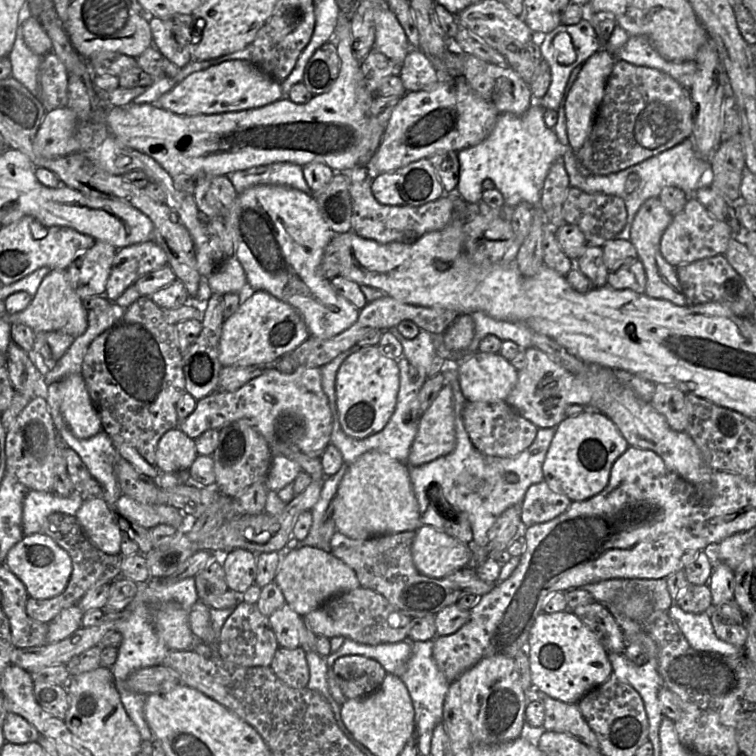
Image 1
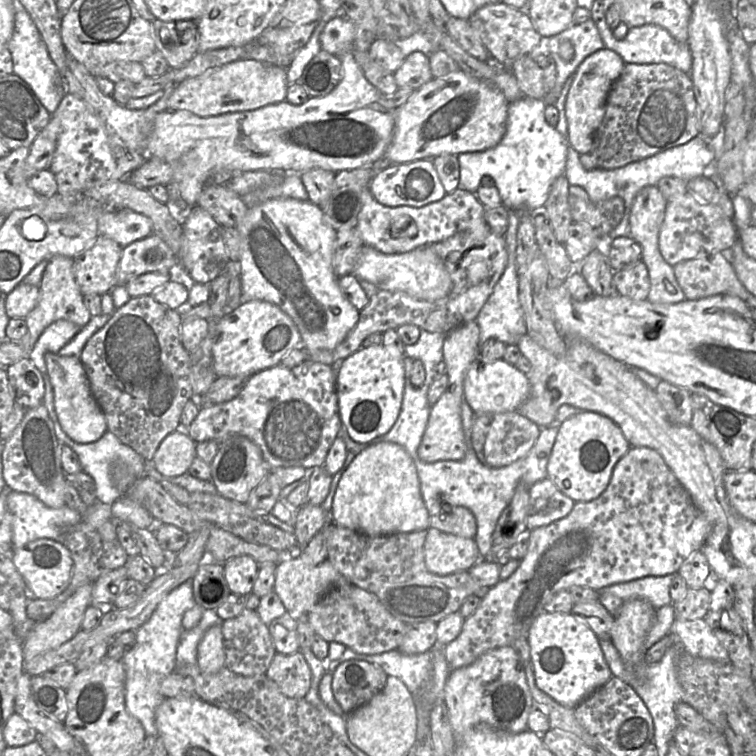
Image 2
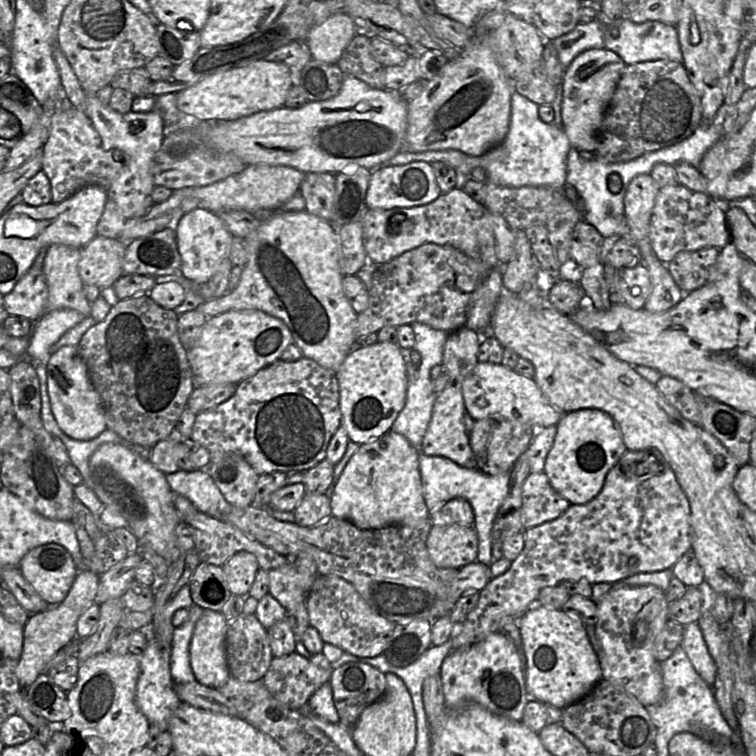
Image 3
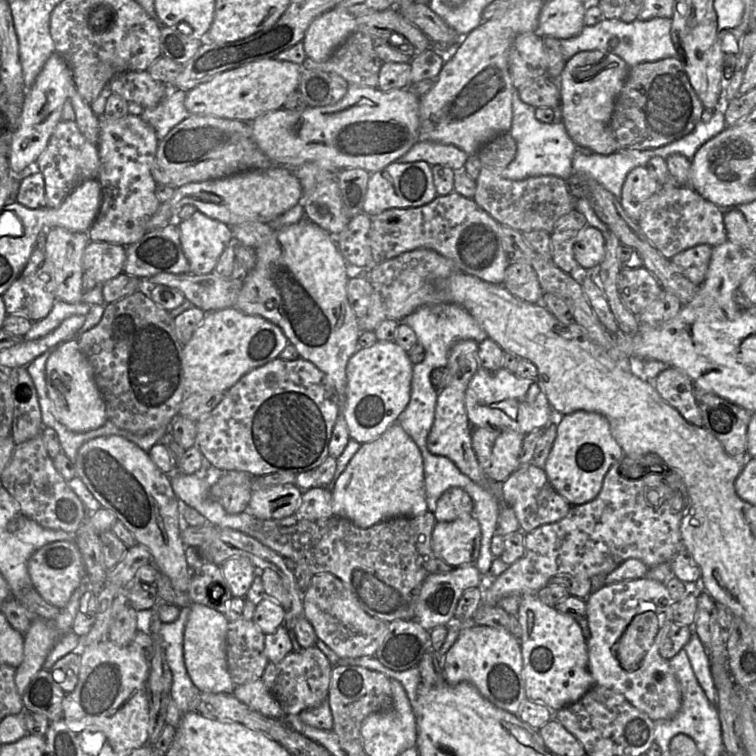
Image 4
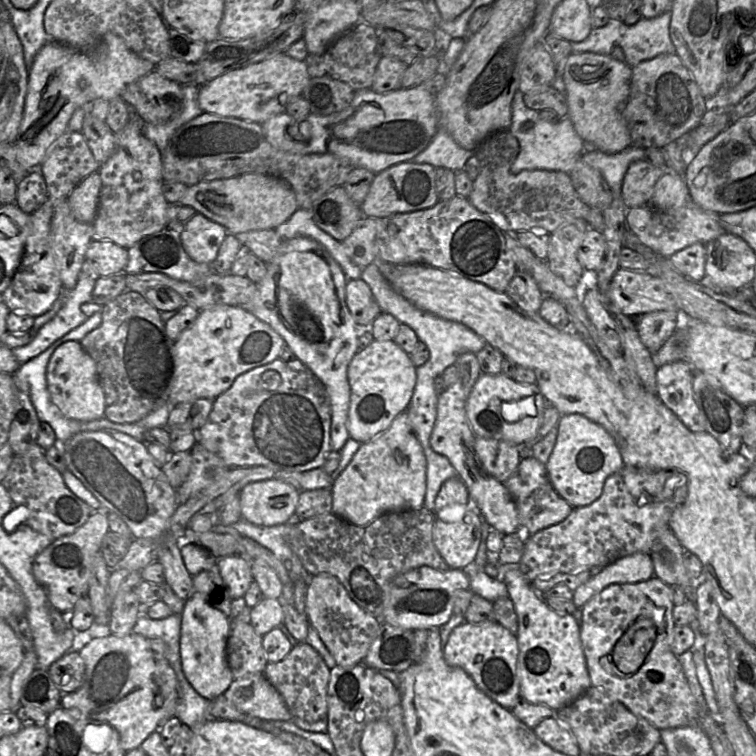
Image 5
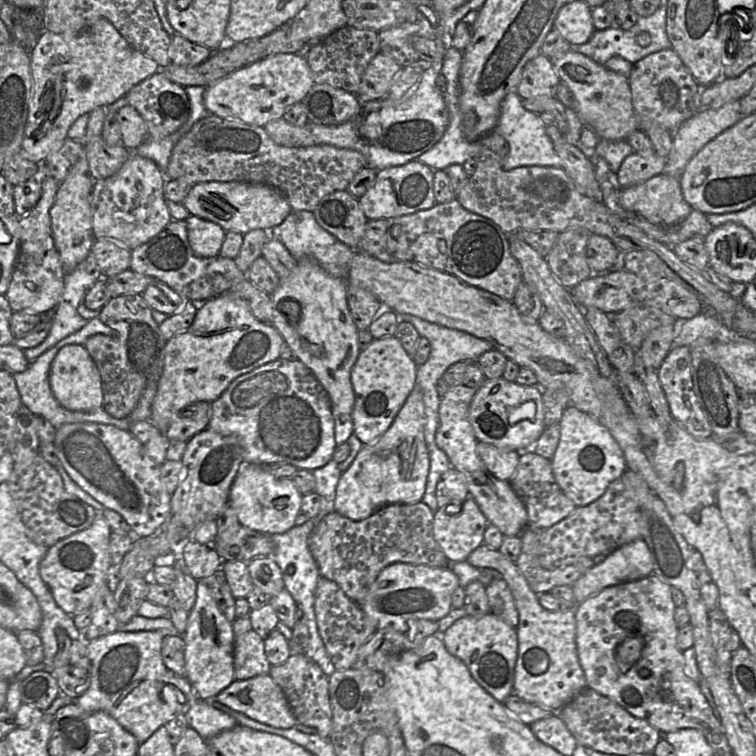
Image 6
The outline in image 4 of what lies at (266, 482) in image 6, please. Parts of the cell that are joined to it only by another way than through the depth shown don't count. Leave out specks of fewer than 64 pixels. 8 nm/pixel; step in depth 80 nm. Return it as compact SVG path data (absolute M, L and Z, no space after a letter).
M296 484L255 488L247 511L262 521L289 517L295 513L302 493Z

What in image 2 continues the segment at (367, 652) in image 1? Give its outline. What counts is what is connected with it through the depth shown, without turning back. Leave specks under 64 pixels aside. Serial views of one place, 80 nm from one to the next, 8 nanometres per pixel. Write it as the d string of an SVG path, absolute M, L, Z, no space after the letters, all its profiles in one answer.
M346 648L336 660L329 660L327 657L323 659L325 672L333 673L340 663L349 659L364 660L379 665L386 674L400 678L414 697L424 687L433 669L431 651L407 655L396 648L380 654L368 655Z

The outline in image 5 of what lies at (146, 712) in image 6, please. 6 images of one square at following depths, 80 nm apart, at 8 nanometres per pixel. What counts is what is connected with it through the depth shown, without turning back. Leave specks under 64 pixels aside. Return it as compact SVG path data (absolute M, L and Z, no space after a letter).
M109 633L93 638L78 653L85 663L84 683L77 691L63 694L60 706L77 720L110 725L118 733L120 746L125 753L140 748L143 741L150 734L158 731L168 720L164 712L163 698L158 694L158 688L154 682L156 661L150 650L148 639L136 633L130 633L124 637Z

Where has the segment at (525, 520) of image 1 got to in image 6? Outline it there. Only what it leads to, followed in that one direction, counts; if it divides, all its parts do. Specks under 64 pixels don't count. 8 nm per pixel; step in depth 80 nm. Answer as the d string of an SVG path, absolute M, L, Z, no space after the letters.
M533 451L520 452L517 468L509 483L523 502L527 511L528 524L532 526L549 528L567 517L576 507L556 483L551 461Z

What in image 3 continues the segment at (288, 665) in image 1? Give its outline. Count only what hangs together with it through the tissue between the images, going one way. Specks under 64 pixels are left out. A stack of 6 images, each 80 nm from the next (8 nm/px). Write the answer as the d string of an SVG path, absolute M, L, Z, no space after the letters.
M294 651L287 656L273 657L262 680L278 702L292 710L300 710L305 707L311 696L330 680L332 671L331 663L323 653L304 657Z

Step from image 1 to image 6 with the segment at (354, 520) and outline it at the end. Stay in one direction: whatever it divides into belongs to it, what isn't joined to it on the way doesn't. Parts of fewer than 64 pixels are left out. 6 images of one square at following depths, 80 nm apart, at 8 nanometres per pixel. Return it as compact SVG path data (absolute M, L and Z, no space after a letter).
M415 385L391 426L374 442L363 445L352 464L342 473L336 488L334 511L359 521L388 504L420 502L430 465L425 424L422 391Z

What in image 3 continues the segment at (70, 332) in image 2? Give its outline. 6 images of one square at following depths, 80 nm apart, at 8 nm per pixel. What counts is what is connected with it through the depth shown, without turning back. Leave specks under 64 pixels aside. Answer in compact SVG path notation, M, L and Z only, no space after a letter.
M58 309L45 313L33 322L26 356L22 359L27 359L33 365L47 365L51 346L84 318L83 314L74 309Z

